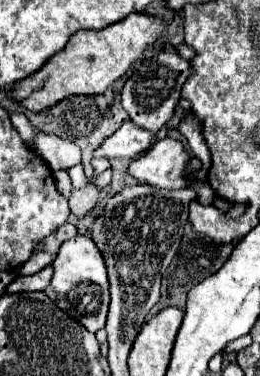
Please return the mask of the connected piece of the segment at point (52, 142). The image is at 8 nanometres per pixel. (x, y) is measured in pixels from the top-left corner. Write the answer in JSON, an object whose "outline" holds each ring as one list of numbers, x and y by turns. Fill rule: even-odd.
{"outline":[[37,133,35,135,35,153,49,165,51,171,69,169,81,163,81,149,61,137]]}

